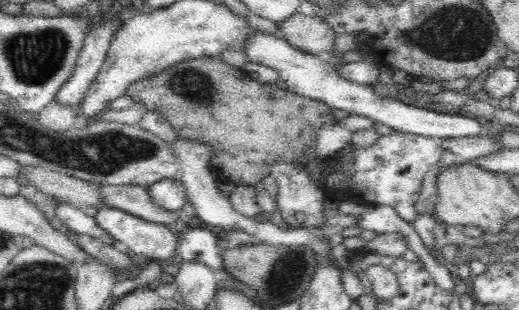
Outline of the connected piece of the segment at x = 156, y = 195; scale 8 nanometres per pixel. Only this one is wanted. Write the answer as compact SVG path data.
M178 177L163 179L147 187L151 198L157 205L169 211L189 212L187 203L187 188Z

